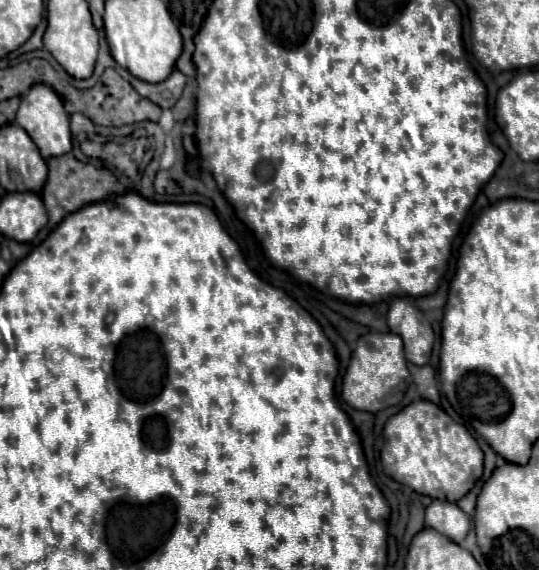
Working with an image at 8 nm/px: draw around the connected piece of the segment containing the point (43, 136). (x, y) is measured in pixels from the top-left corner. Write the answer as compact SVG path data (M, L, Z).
M34 84L26 96L22 96L16 122L28 132L28 136L38 146L40 154L44 158L62 156L72 150L72 138L70 138L70 116L66 114L60 96L46 84Z

